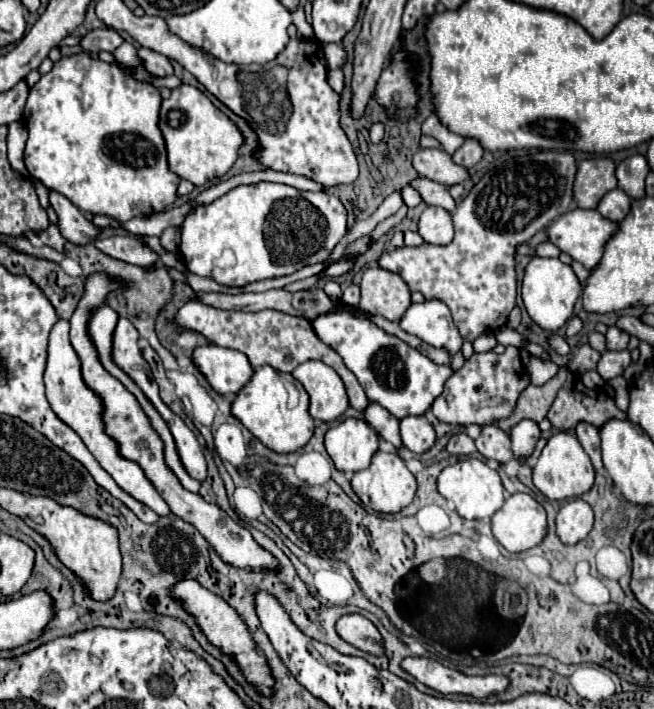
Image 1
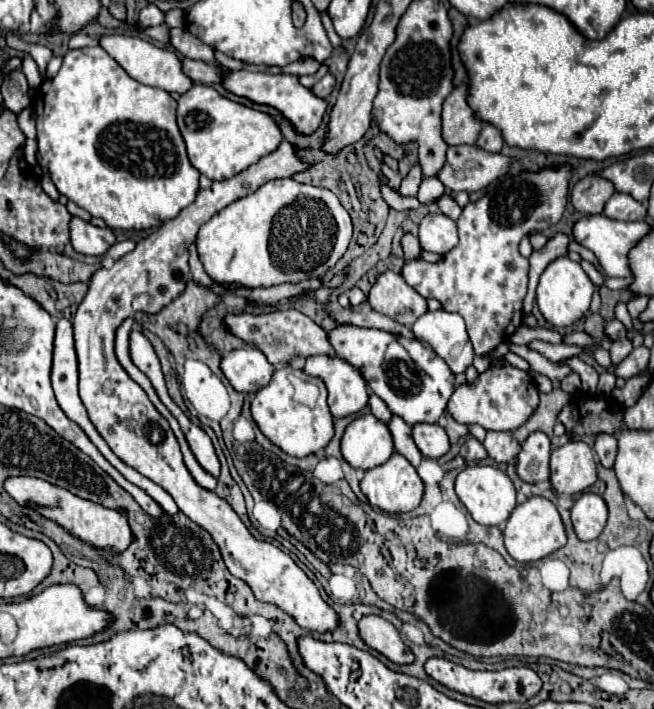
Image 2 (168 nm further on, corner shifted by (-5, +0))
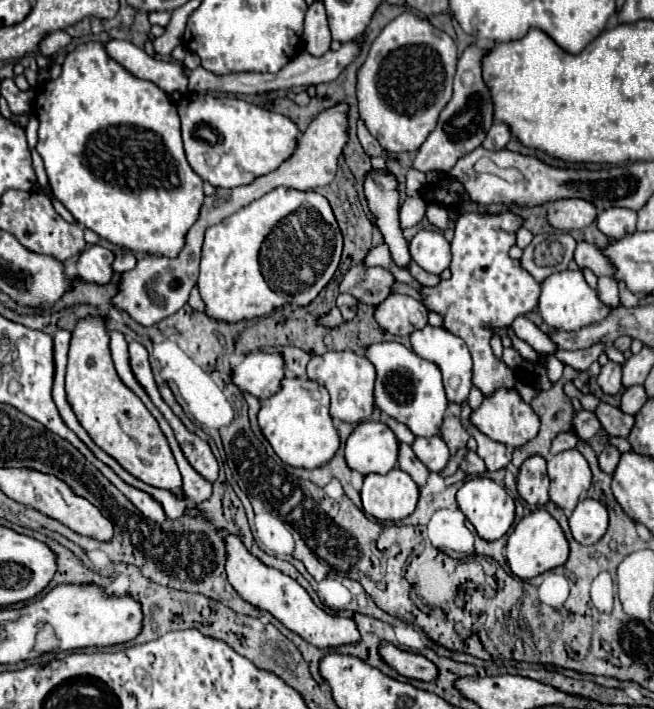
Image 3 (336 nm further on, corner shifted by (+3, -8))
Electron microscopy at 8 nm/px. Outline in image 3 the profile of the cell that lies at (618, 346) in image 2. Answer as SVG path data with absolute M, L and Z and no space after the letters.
M608 362L602 366L602 372L598 376L598 384L604 390L604 394L616 394L622 388L622 366L616 362Z

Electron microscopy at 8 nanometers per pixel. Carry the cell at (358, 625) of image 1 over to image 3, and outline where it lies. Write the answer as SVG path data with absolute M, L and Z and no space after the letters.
M382 642L382 646L378 646L378 654L382 654L382 660L394 668L398 674L406 676L406 678L416 678L416 680L424 680L430 682L436 678L436 666L414 652L404 652L396 646L392 646L390 642Z

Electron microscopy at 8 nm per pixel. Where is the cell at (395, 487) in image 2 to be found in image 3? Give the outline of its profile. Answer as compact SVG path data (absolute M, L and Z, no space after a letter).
M394 466L388 474L368 474L360 496L366 514L376 520L398 522L414 512L418 486L406 472Z

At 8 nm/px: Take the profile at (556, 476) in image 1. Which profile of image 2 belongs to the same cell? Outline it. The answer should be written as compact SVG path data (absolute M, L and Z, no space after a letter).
M572 440L552 452L550 482L556 492L582 494L596 482L596 460L586 442Z

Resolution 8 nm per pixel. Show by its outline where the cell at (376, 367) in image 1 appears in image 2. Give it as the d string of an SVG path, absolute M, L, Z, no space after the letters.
M338 326L330 332L330 344L338 356L346 358L350 364L362 368L370 390L380 396L390 410L414 424L436 424L444 414L446 404L454 392L454 374L448 364L420 340L402 340L396 334L376 328L358 326Z

